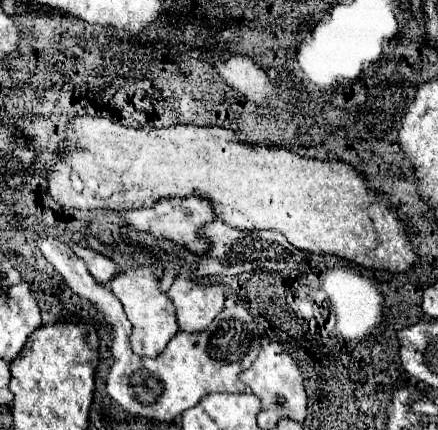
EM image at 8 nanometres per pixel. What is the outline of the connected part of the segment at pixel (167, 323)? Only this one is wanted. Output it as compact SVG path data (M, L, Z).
M132 267L112 279L112 293L122 301L126 317L130 319L134 331L130 335L132 351L138 357L158 357L166 343L176 335L176 309L166 293L160 291L158 275L152 267Z

